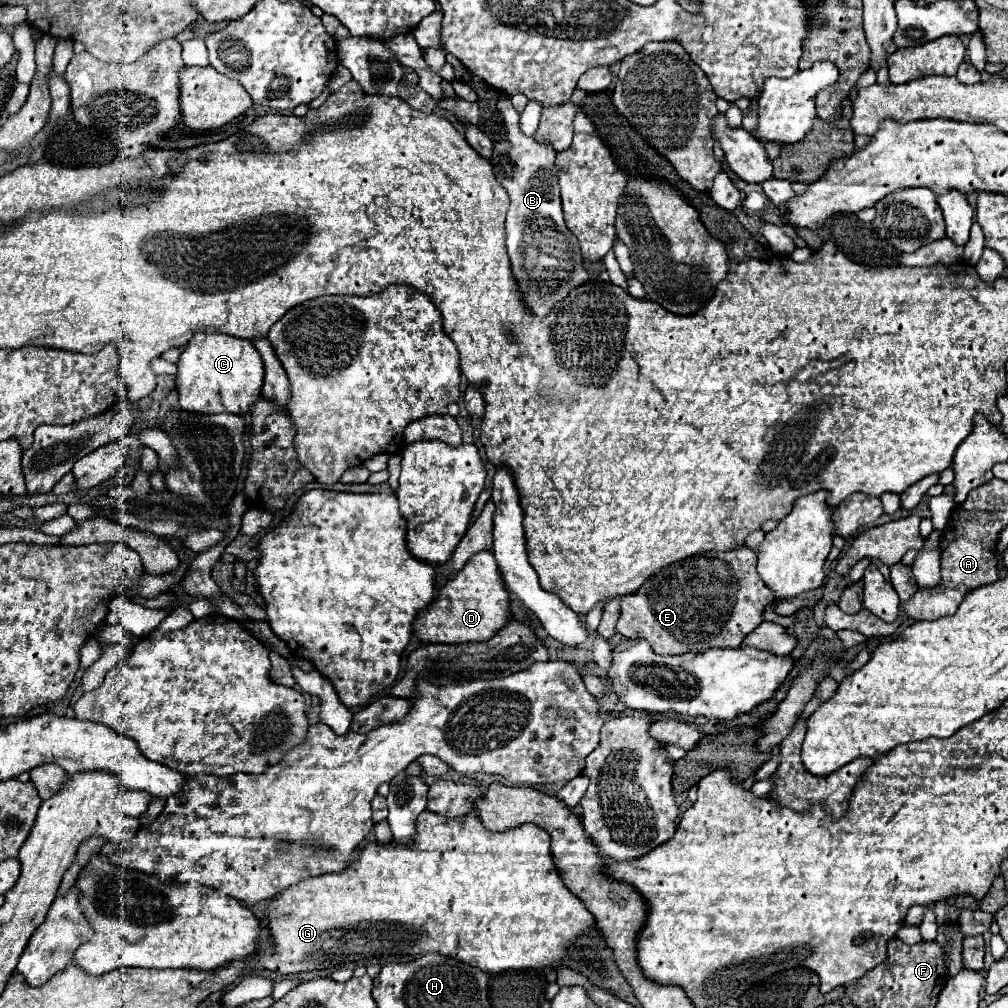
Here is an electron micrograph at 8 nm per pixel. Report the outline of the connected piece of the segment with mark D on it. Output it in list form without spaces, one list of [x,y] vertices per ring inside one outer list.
[[[492,552],[474,554],[466,566],[450,578],[436,594],[436,598],[414,618],[412,632],[422,644],[462,644],[462,642],[484,642],[492,638],[510,618],[508,592],[504,588],[500,570]]]

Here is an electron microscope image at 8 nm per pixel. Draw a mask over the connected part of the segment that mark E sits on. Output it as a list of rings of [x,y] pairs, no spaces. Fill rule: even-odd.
[[[740,544],[732,550],[702,552],[690,556],[688,560],[674,562],[658,570],[642,588],[634,594],[620,598],[620,618],[616,630],[626,638],[644,638],[650,642],[652,650],[658,654],[686,654],[686,652],[704,652],[708,648],[738,648],[742,640],[762,622],[762,612],[768,606],[774,606],[774,594],[756,572],[756,550]]]

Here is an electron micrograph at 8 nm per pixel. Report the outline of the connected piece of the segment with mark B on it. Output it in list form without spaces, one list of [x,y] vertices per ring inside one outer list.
[[[500,96],[497,108],[508,130],[506,138],[494,144],[490,164],[494,166],[496,180],[506,188],[510,196],[510,208],[506,216],[510,266],[514,280],[518,280],[522,300],[526,300],[530,312],[536,312],[536,316],[548,316],[554,304],[562,302],[568,292],[578,288],[578,284],[590,282],[592,276],[582,264],[578,238],[564,224],[558,176],[554,166],[554,148],[540,144],[532,136],[524,136],[520,132],[520,114],[514,110],[508,96]]]

